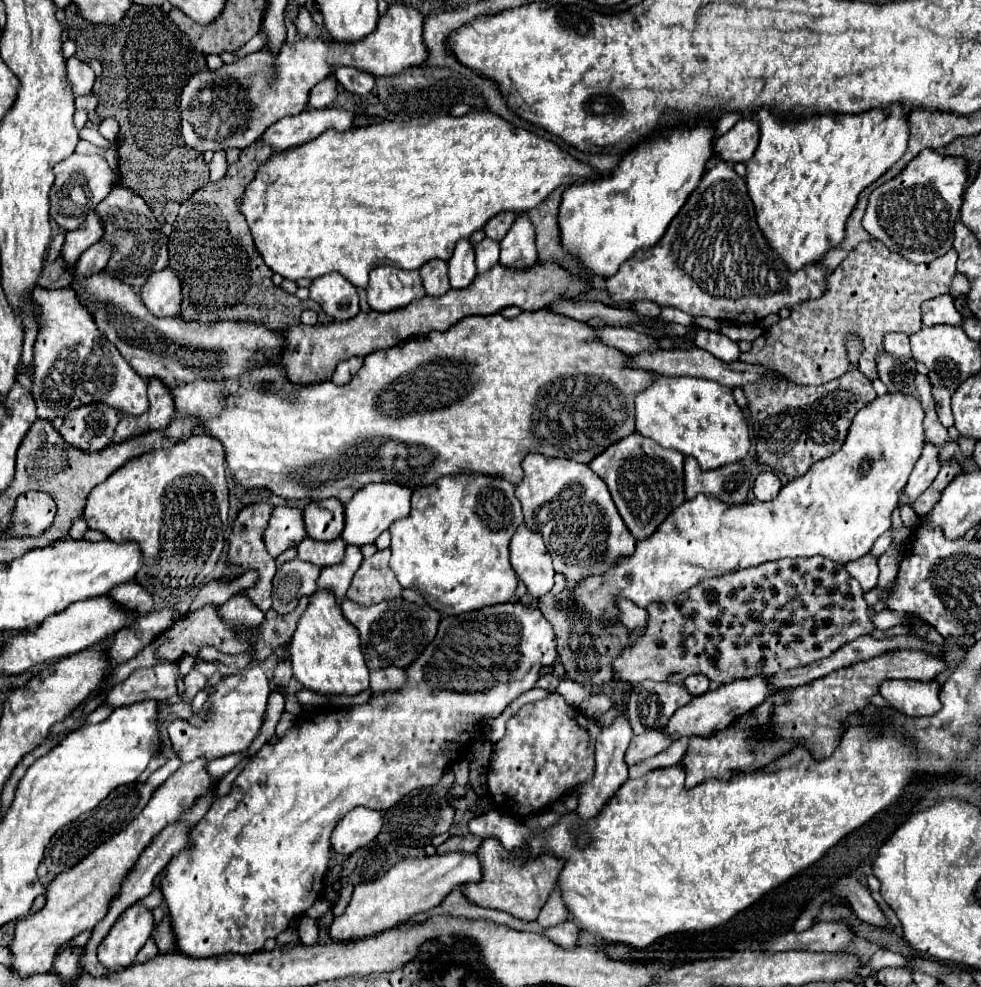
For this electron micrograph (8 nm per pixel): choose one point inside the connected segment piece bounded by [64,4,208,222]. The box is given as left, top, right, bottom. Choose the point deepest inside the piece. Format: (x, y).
(147, 61)

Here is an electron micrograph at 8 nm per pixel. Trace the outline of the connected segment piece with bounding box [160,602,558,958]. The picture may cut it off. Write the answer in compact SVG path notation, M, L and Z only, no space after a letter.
M520 602L496 604L496 606L480 608L480 610L474 610L468 614L444 618L440 622L440 630L438 630L436 638L432 640L432 644L428 646L428 650L424 650L424 654L420 654L420 658L408 666L408 670L406 670L408 682L398 692L374 694L368 704L354 706L354 708L340 710L340 712L330 712L330 714L318 712L312 716L298 716L292 730L288 730L276 744L264 744L262 746L262 750L254 756L254 762L238 774L238 778L232 784L230 794L212 802L206 816L194 826L192 834L188 836L188 840L190 840L188 848L178 852L168 862L164 876L160 880L160 890L162 890L164 902L168 906L170 926L172 926L174 938L176 938L178 952L182 952L190 958L216 958L216 956L222 956L226 952L232 952L232 948L234 948L234 952L240 952L240 954L242 952L252 954L252 952L262 950L268 936L276 938L280 932L284 932L290 926L290 922L296 916L304 914L308 910L308 906L312 906L322 896L322 890L324 890L322 880L324 880L324 874L328 870L328 860L330 860L330 852L332 852L330 834L332 834L334 826L356 806L368 806L372 810L388 810L410 790L436 786L442 778L444 768L456 758L458 744L460 746L470 744L472 740L480 738L480 722L486 716L498 716L514 698L518 698L520 694L534 688L536 680L538 680L538 670L542 666L552 666L556 662L556 656L558 654L556 654L556 640L554 640L552 626L540 614L538 608L528 608Z

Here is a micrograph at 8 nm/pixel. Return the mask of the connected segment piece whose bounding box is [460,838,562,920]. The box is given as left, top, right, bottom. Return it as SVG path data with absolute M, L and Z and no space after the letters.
M496 838L484 840L476 854L482 864L484 880L460 886L462 894L476 906L502 910L502 912L508 912L520 920L536 920L542 906L546 904L550 892L556 888L556 880L562 870L562 860L544 854L544 856L528 862L526 854L522 850L506 852Z

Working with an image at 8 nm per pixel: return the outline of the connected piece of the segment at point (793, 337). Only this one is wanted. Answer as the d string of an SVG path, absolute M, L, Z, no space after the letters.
M866 240L826 278L826 290L820 298L792 306L790 318L776 322L756 338L752 348L740 354L740 360L774 368L796 384L818 386L848 370L846 342L850 336L856 336L864 346L858 370L868 380L876 380L876 356L884 354L884 334L904 332L912 336L920 332L922 302L940 294L950 294L956 262L956 250L948 250L930 264L912 264L904 256L890 252L880 240Z

